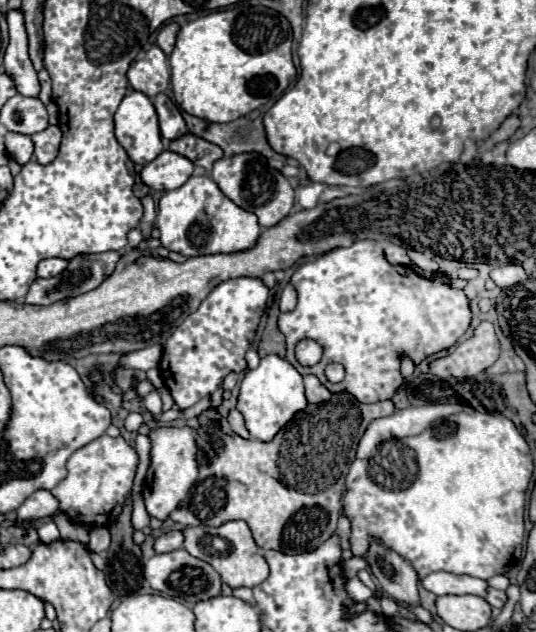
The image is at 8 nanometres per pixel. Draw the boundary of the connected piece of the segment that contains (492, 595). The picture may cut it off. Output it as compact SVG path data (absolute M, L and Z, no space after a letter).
M488 588L486 590L488 594L486 594L486 602L492 606L492 608L502 608L504 606L504 602L506 602L506 594L502 592L502 590L496 590L496 588Z

